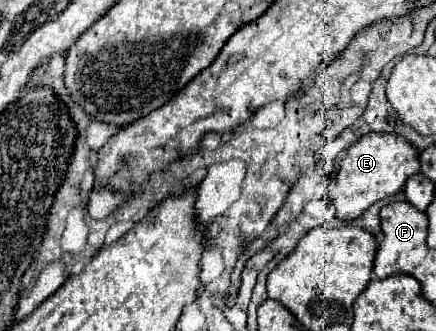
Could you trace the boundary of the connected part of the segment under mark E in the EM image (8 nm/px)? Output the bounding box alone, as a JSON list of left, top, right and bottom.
[328,134,420,220]

